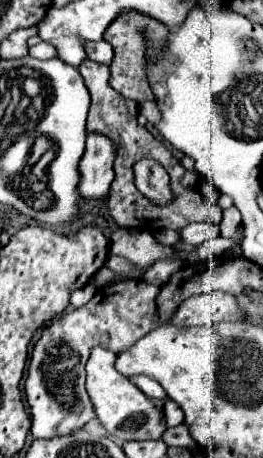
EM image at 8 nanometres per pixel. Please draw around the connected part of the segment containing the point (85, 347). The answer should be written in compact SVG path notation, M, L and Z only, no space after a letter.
M125 280L121 284L109 284L93 296L87 306L67 310L55 324L43 330L41 340L35 344L29 362L29 376L25 382L27 402L31 406L31 434L35 440L51 440L69 436L95 418L93 404L85 390L85 364L93 346L105 346L115 354L121 354L133 346L141 336L157 326L155 298L157 286L149 286L143 280Z

